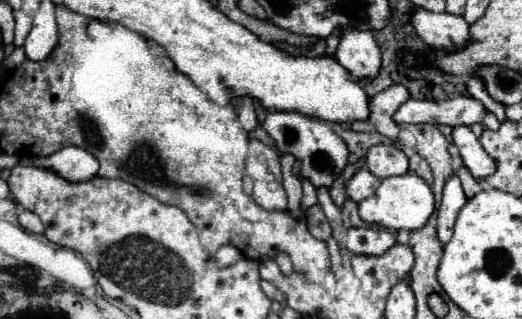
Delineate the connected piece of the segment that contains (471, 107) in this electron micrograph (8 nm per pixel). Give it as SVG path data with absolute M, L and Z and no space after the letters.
M457 96L445 102L433 100L407 100L403 102L397 112L393 114L395 124L449 124L449 126L471 126L481 124L487 108L471 98L471 96Z

